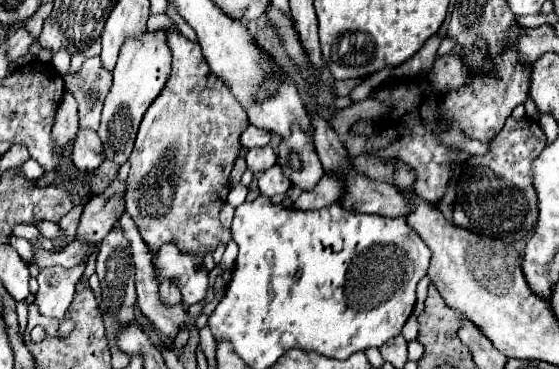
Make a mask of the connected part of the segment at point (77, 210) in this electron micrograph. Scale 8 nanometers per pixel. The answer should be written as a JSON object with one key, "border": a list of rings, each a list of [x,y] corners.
{"border":[[[76,205],[76,207],[72,207],[72,209],[60,219],[60,227],[66,231],[68,241],[74,239],[74,233],[76,233],[76,227],[78,227],[78,221],[80,221],[80,215],[82,215],[82,205]]]}

